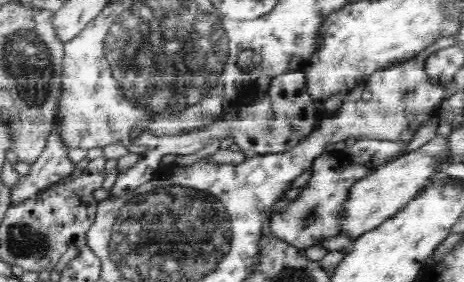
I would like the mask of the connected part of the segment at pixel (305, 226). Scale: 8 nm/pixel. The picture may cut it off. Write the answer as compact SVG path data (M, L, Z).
M325 152L318 156L311 166L312 178L304 186L296 199L288 206L272 216L269 229L272 236L286 241L297 249L310 248L320 244L324 238L340 235L340 214L344 210L344 202L348 200L352 186L369 174L364 165L350 162L341 155Z

